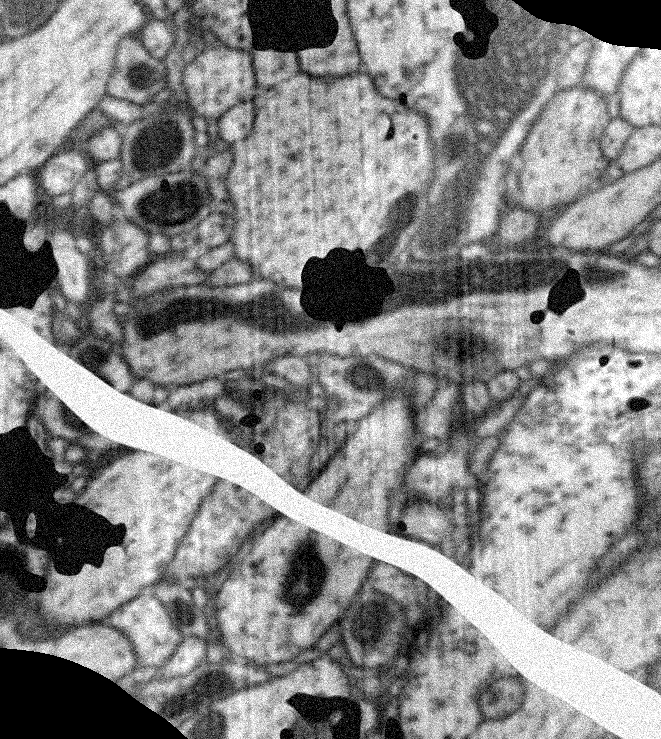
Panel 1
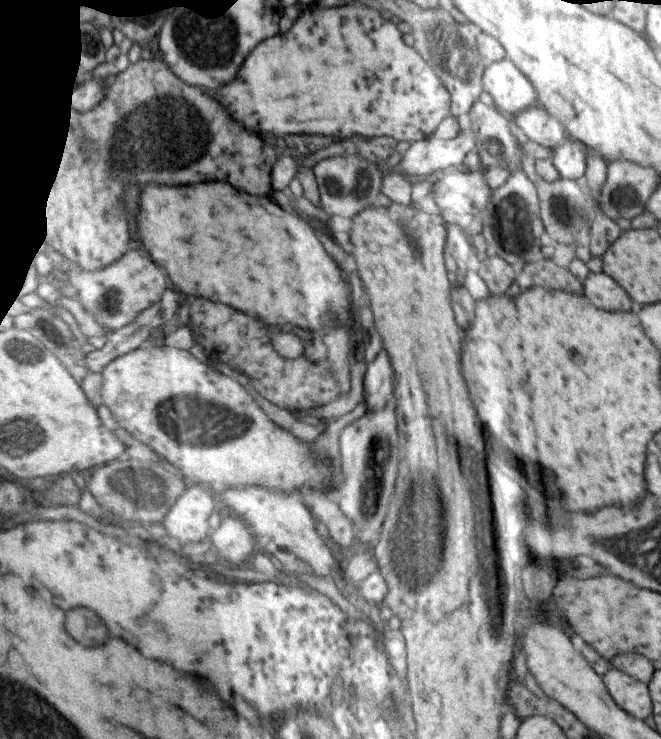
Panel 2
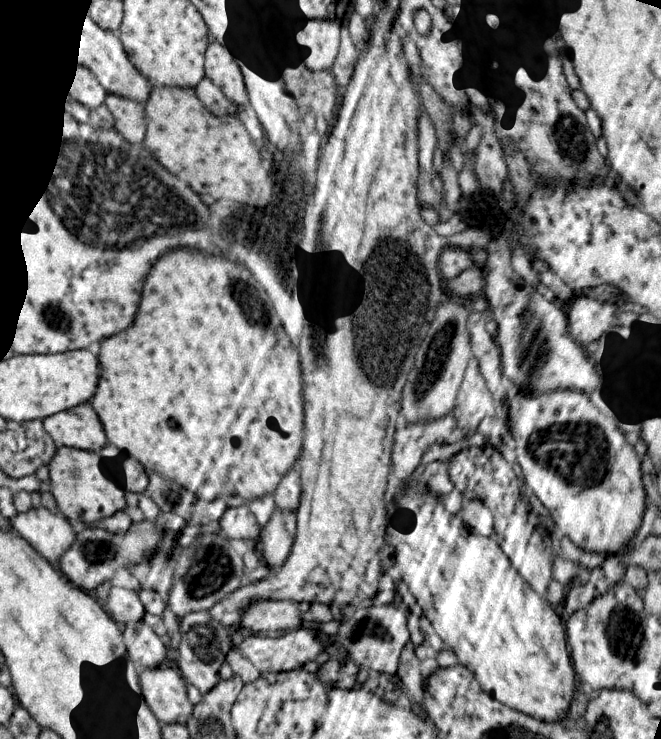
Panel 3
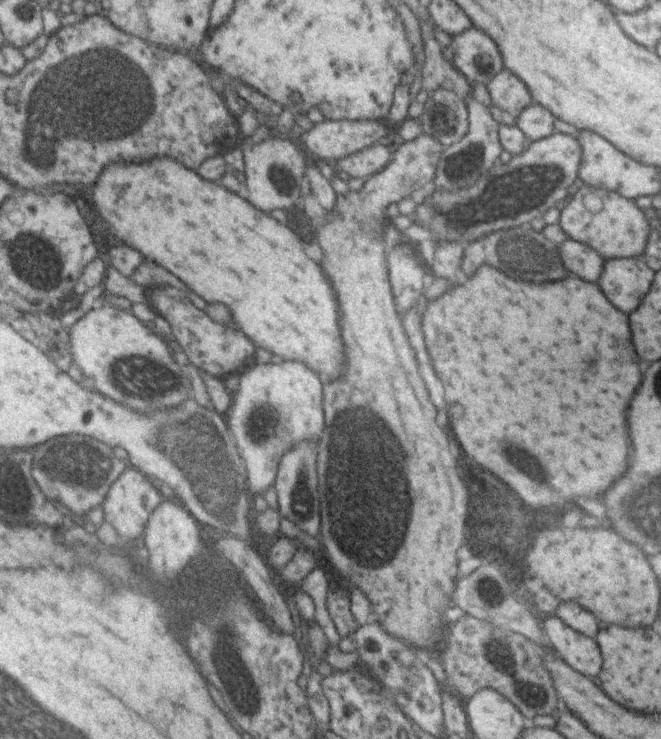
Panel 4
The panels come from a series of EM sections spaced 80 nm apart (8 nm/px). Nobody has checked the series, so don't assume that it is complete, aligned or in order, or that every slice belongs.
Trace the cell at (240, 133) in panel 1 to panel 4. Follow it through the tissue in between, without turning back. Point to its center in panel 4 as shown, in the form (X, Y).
(580, 262)

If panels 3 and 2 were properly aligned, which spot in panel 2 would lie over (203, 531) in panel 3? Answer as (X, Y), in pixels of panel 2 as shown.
(525, 258)

